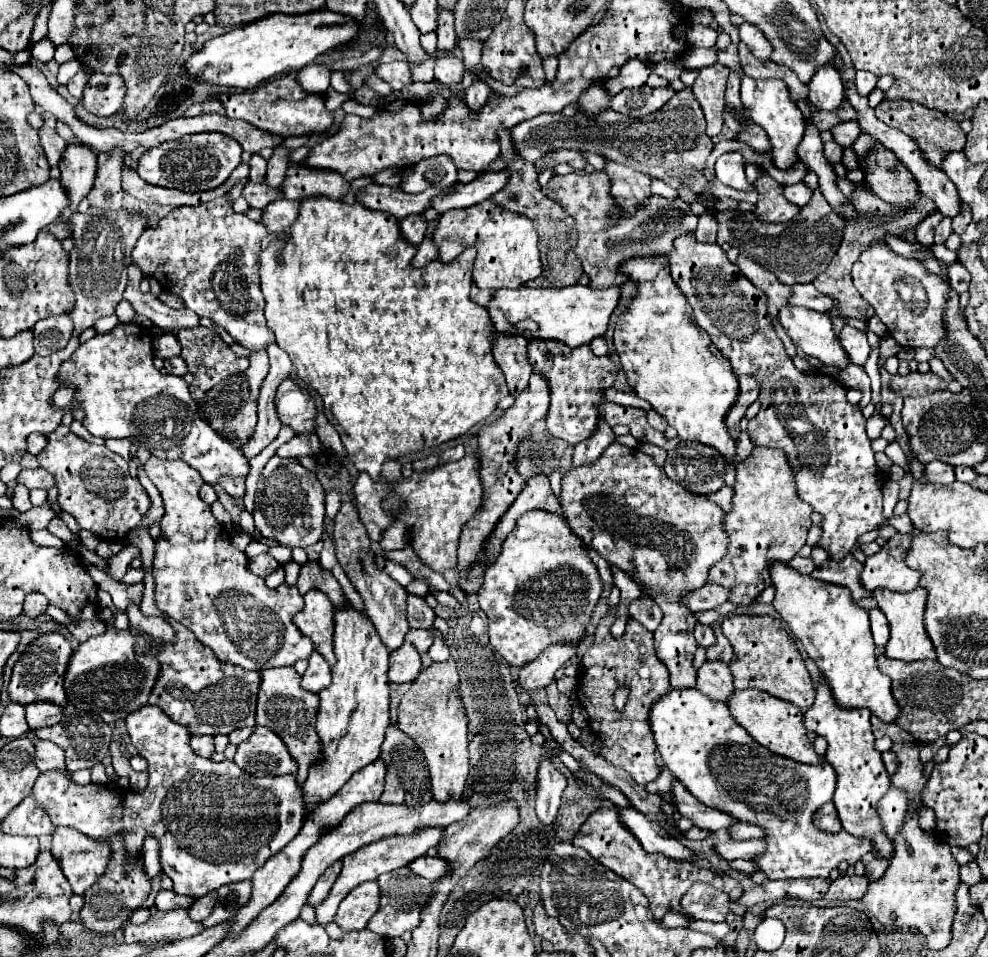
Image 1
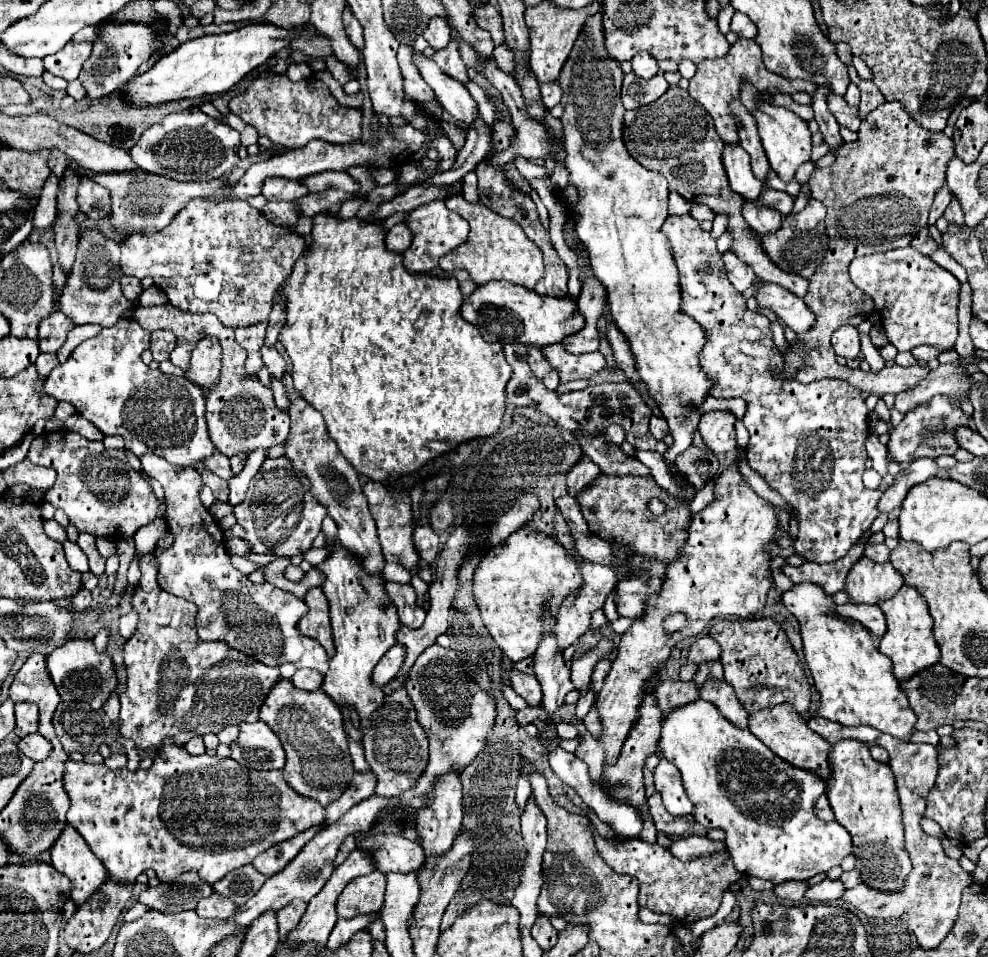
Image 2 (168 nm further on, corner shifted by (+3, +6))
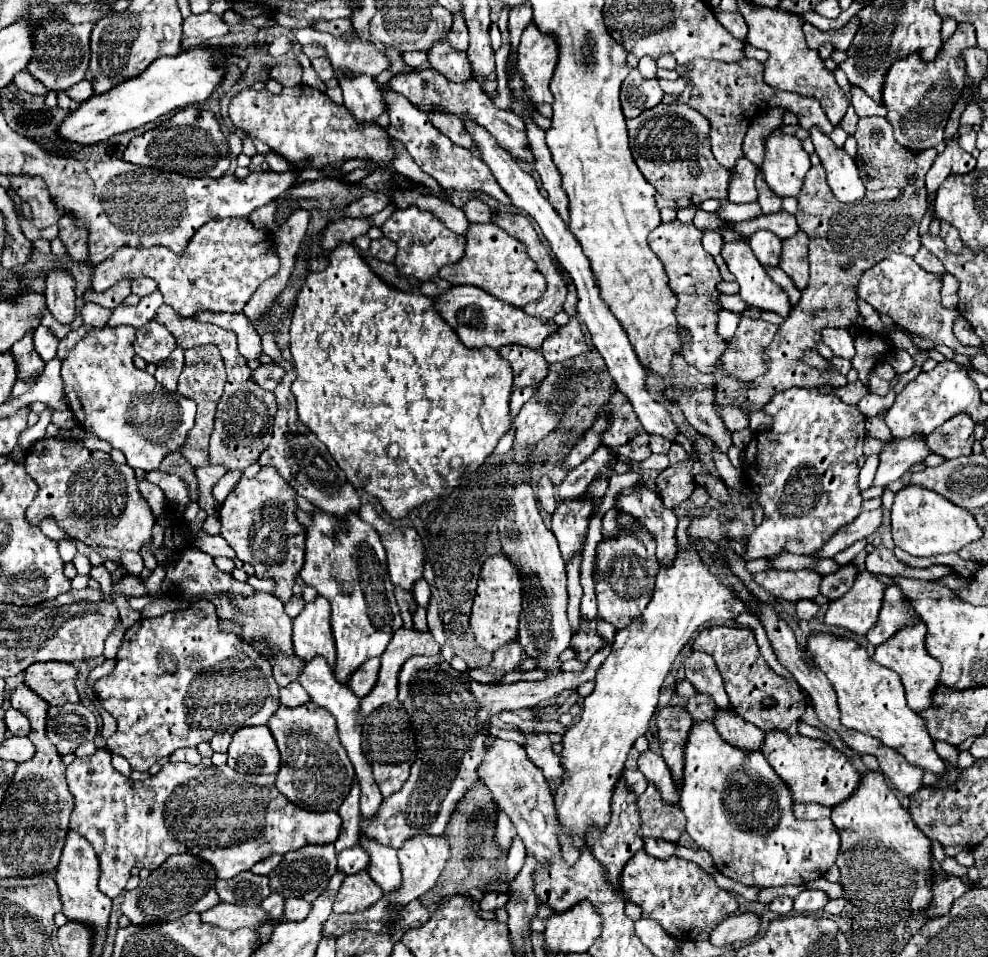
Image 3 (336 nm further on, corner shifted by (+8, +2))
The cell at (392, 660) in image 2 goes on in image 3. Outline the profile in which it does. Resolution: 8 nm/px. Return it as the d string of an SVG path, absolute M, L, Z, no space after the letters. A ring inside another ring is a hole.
M379 658L367 660L365 664L361 664L361 668L357 668L357 672L353 672L353 676L349 676L349 688L357 698L363 698L373 690L377 674L379 674Z

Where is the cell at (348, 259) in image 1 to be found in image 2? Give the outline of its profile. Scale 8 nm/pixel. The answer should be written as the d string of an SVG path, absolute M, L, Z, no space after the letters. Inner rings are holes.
M320 212L314 216L312 232L306 236L306 248L300 260L294 264L290 278L282 284L282 296L284 296L284 312L286 312L286 324L280 330L278 340L284 344L290 360L292 360L292 378L296 390L304 396L304 400L314 406L318 412L322 412L328 434L336 440L340 452L344 458L364 476L376 482L390 482L394 484L402 474L416 472L420 466L424 466L428 460L436 458L442 452L452 450L456 444L472 440L472 438L484 438L492 436L500 424L506 404L506 382L512 376L512 368L504 358L502 344L490 344L486 342L478 328L474 324L466 322L460 314L460 306L464 304L464 296L460 292L458 280L442 278L442 276L430 276L430 274L412 274L402 264L402 254L390 252L386 248L386 228L378 224L370 224L366 218L338 218L328 212Z

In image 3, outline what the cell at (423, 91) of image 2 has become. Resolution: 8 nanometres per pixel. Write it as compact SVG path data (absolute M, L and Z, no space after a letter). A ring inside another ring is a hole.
M431 112L429 120L437 130L447 134L457 146L463 146L463 148L469 148L469 150L473 148L473 138L469 136L469 132L465 132L463 120L455 118L451 114L443 114L443 112Z

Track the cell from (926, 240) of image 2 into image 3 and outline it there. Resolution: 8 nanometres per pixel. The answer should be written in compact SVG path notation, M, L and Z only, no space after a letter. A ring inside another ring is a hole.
M919 248L919 252L915 254L915 262L925 270L925 272L935 272L937 276L943 276L945 274L945 268L943 264L927 250L927 248Z

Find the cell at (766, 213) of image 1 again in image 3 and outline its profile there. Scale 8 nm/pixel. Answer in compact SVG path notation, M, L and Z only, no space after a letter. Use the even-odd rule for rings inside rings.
M759 230L749 238L755 256L767 268L777 268L781 262L781 240L767 230Z

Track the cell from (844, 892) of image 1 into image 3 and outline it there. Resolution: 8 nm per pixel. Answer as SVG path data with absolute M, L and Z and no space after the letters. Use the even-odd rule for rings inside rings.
M803 890L795 896L795 910L797 912L817 912L829 902L827 894L821 890Z

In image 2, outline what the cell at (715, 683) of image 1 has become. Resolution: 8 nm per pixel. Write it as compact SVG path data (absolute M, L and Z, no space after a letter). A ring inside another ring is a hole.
M706 680L706 684L702 684L700 688L700 698L712 702L722 712L722 716L736 726L748 726L748 712L742 708L738 698L734 696L734 688L730 688L726 680Z

